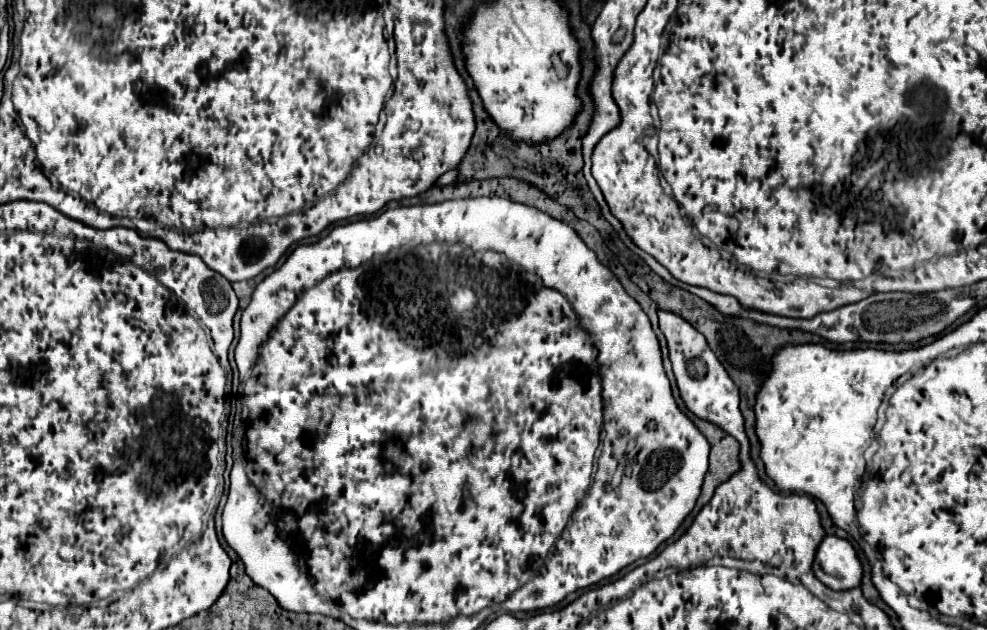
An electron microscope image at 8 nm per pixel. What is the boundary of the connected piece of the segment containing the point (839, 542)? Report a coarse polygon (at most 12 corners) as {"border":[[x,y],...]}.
{"border":[[824,536],[812,564],[830,590],[860,584],[862,564],[852,544]]}

